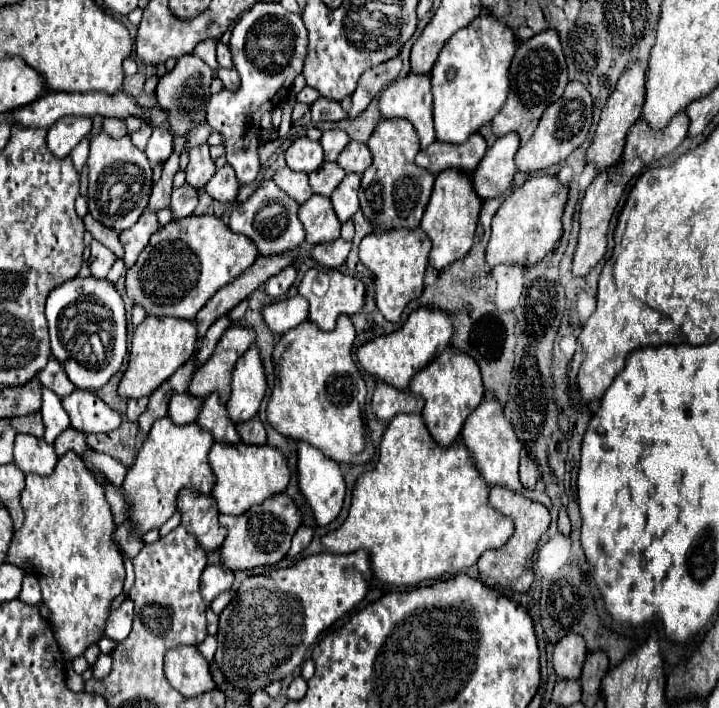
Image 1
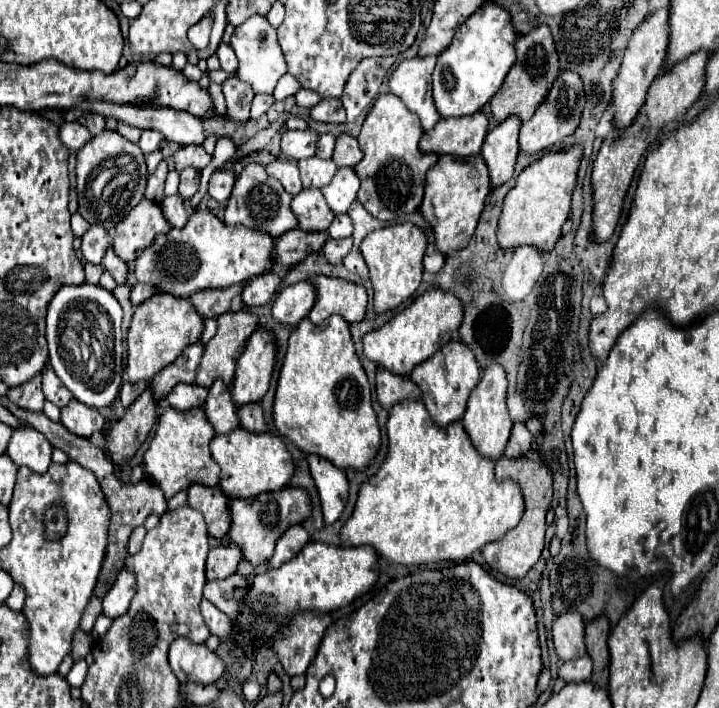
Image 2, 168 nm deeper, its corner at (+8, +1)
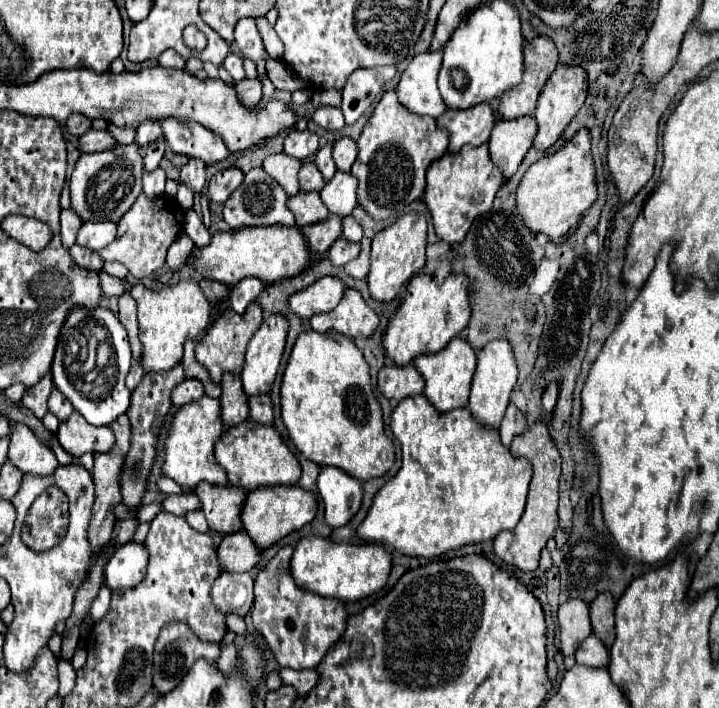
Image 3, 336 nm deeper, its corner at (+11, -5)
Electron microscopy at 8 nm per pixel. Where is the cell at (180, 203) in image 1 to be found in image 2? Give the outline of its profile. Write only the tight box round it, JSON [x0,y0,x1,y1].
[179,168,199,200]

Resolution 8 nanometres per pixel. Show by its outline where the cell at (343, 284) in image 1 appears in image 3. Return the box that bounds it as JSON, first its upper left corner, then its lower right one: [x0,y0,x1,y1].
[310,288,378,338]

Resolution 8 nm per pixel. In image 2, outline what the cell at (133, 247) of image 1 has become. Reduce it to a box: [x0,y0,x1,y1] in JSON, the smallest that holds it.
[113,198,171,262]

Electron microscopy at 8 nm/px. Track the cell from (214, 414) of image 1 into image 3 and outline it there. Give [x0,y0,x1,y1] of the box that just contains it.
[222,372,248,426]

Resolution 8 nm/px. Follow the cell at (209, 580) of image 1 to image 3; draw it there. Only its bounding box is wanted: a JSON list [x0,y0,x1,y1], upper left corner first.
[218,530,262,572]

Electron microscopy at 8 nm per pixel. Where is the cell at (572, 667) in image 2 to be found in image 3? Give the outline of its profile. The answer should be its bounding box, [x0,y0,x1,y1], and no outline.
[576,634,608,668]

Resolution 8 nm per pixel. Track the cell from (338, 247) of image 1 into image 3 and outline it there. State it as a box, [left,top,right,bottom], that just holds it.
[328,238,360,266]

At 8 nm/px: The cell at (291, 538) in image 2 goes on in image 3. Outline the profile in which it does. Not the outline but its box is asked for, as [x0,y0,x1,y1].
[252,546,348,670]

